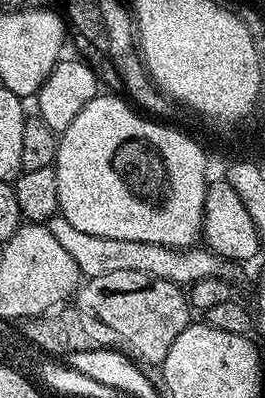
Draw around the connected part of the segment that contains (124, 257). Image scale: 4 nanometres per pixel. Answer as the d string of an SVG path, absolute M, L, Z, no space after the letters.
M56 213L52 219L47 220L45 225L49 229L49 233L53 233L53 237L57 237L57 242L64 247L65 253L69 253L69 257L73 257L73 265L77 265L80 276L87 279L101 277L105 273L118 273L124 269L137 269L137 273L149 273L149 277L161 277L180 285L190 285L205 277L231 277L236 267L232 260L222 259L210 249L199 251L198 246L180 249L165 245L153 245L149 241L117 241L117 237L93 237L93 233L84 233L81 229L69 225L69 221L61 213Z

